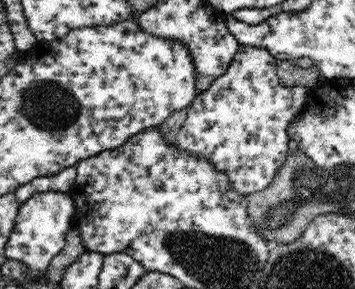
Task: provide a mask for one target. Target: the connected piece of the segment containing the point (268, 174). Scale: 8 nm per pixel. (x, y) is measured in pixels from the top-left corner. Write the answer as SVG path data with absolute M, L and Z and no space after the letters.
M240 45L227 71L212 82L187 108L187 116L175 140L176 146L188 154L207 160L217 172L223 172L230 186L238 194L248 196L270 186L278 170L284 166L289 154L288 129L290 120L301 113L303 104L309 99L310 88L303 86L286 87L281 84L277 73L277 61L266 47Z

